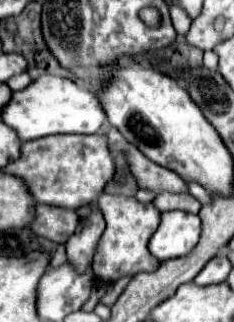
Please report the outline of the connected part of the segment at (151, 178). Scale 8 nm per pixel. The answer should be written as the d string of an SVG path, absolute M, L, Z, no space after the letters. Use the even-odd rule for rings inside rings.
M115 128L107 130L107 138L111 144L111 150L115 148L127 154L127 160L131 164L131 174L137 178L141 188L151 188L157 194L159 192L187 192L187 184L179 174L145 158L135 146L125 142L125 138Z

